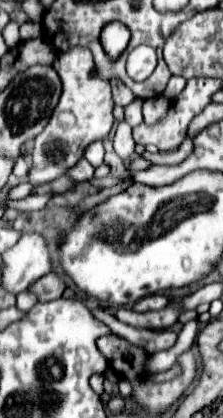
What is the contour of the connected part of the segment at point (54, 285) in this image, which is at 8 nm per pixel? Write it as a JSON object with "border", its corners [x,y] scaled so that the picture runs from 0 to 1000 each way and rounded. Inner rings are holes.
{"border":[[[224,651],[224,656],[188,660],[179,670],[161,670],[161,675],[126,689],[126,699],[161,703],[161,708],[170,708],[170,722],[215,722],[215,718],[269,713],[278,699],[287,699],[287,689],[296,689],[287,675],[278,675],[242,651]]]}

